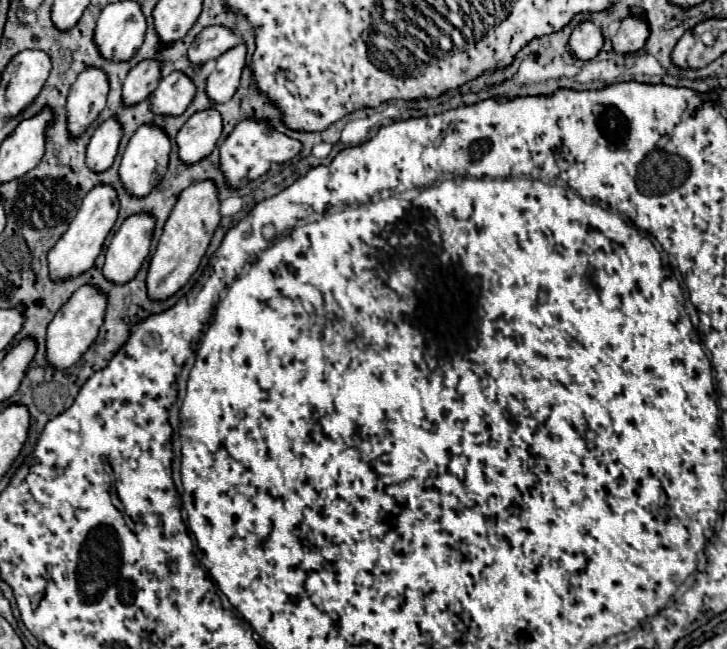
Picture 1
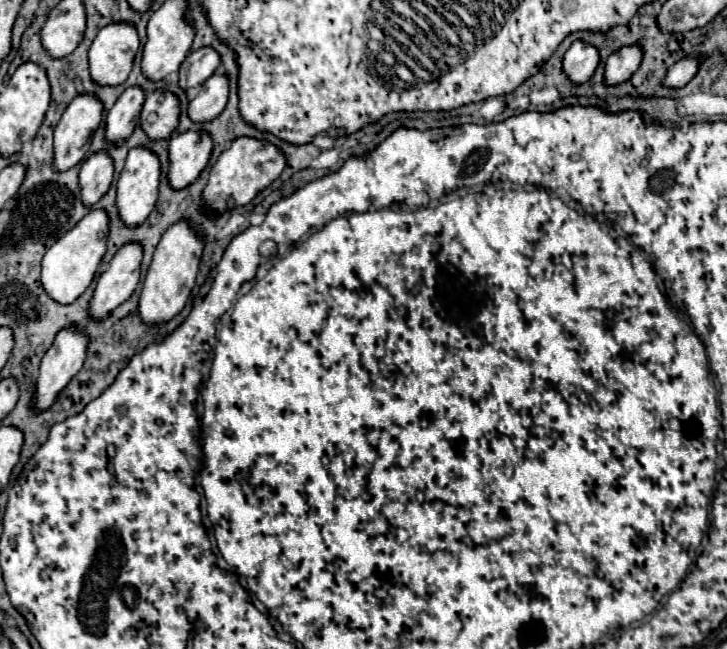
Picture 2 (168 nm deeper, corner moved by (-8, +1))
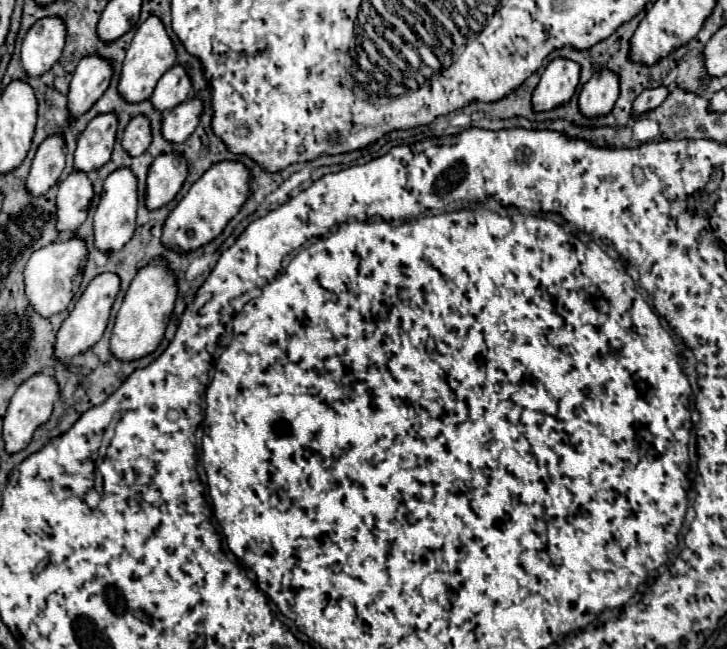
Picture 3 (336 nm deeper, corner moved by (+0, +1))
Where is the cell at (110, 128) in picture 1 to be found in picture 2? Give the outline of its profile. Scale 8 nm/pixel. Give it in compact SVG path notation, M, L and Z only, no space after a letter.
M103 151L91 155L83 161L79 171L81 201L85 207L95 205L107 191L113 181L113 163L111 157Z

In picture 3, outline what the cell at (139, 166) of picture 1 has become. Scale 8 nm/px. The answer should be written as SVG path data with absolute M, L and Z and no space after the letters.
M121 167L113 171L103 185L101 201L95 211L95 247L101 251L117 251L121 249L129 239L131 233L135 231L135 217L137 217L137 205L139 205L139 195L137 195L137 179L129 167Z

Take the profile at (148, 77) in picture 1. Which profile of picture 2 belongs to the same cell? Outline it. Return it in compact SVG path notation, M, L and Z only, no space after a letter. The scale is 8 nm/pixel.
M129 87L117 99L113 109L105 117L105 141L111 145L121 145L133 129L139 125L139 115L143 107L143 91L139 87Z

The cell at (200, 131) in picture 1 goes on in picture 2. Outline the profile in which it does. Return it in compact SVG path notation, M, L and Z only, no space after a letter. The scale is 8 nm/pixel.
M187 131L169 139L169 171L171 189L189 187L205 169L211 155L211 137L205 131Z

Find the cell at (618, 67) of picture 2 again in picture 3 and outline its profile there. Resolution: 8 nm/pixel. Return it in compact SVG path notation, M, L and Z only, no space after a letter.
M597 71L579 93L579 107L587 117L607 115L619 97L619 77L613 71Z

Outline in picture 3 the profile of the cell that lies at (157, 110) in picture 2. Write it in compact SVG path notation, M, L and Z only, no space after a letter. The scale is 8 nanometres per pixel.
M137 115L125 127L121 145L123 145L123 149L129 155L141 155L143 151L147 151L151 141L153 141L153 135L151 135L151 123L149 123L149 119L145 115Z

